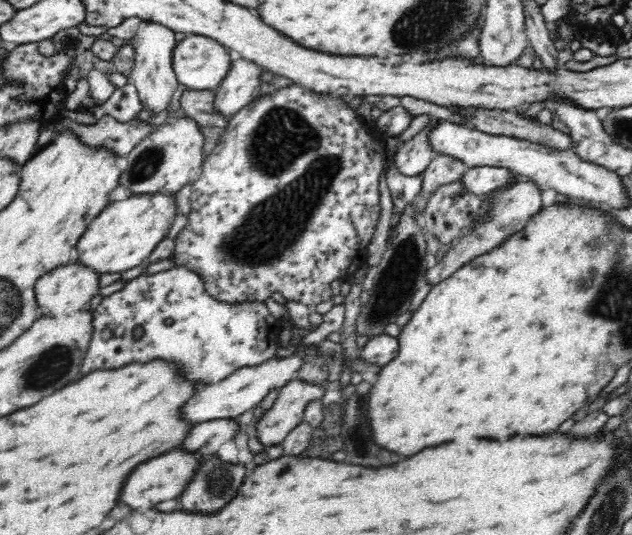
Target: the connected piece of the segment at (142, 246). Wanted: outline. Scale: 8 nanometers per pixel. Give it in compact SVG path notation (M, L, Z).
M165 193L132 195L127 199L107 205L102 213L87 225L78 238L77 244L73 247L71 263L79 263L97 275L102 275L128 271L128 269L138 267L146 262L151 249L154 249L156 244L166 235L167 229L177 213L174 211L174 204L172 204L173 198L174 195L166 195Z

